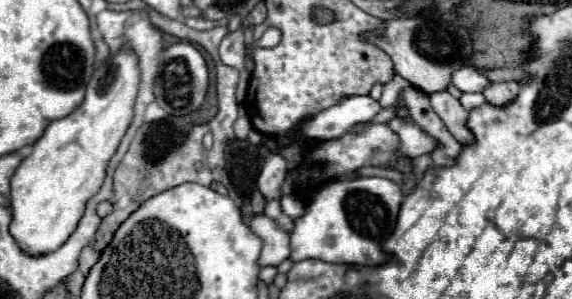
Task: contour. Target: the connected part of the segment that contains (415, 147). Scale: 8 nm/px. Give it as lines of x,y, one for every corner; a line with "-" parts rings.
394,117
388,127
400,137
400,145
396,147
396,153
400,157
420,157
424,153
430,153
434,149
434,139
426,139
426,135
422,135
422,131
418,131
418,127
414,127
414,123
410,123
410,119
402,119
402,117

